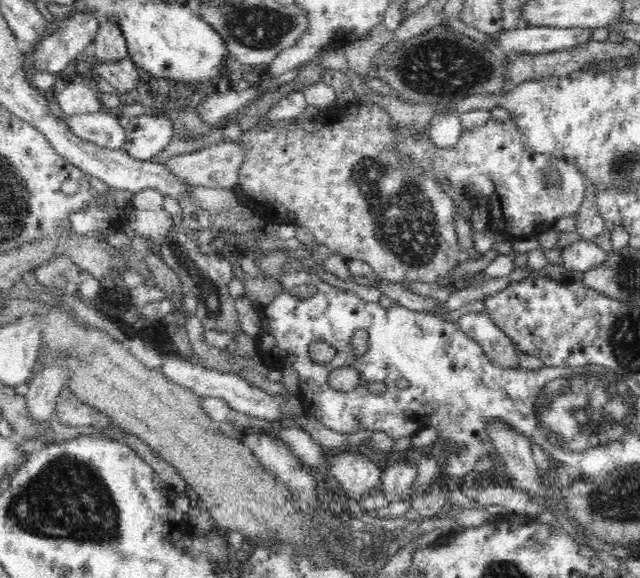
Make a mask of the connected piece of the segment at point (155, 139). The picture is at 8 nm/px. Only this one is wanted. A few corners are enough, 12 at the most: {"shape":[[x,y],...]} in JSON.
{"shape":[[137,115],[121,150],[150,160],[173,139],[169,117]]}

